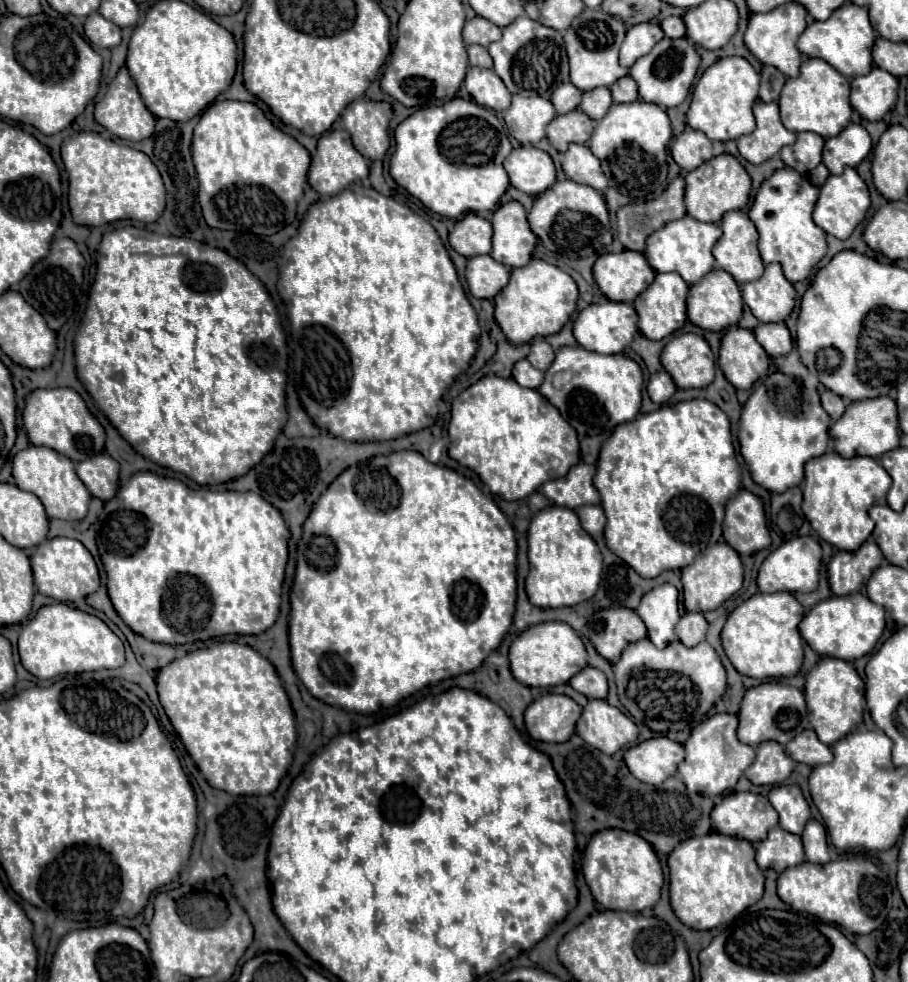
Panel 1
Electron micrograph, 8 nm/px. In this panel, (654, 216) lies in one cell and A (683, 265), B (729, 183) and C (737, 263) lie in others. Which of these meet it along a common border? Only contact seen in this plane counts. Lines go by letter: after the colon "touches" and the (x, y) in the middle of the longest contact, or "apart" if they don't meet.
A: touches (660, 229)
B: touches (683, 194)
C: apart

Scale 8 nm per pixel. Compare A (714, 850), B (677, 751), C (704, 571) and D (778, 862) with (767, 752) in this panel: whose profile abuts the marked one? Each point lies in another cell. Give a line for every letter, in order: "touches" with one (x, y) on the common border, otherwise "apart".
A: apart
B: apart
C: apart
D: apart

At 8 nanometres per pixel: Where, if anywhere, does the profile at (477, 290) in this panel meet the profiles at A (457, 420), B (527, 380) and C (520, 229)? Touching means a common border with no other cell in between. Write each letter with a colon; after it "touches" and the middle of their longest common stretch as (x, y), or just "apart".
A: apart
B: apart
C: touches (499, 261)

